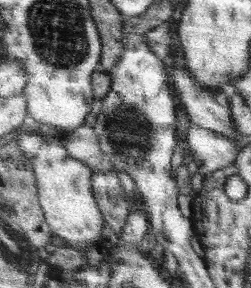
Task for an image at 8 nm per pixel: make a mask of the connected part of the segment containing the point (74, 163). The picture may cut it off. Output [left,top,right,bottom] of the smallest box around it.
[17,132,103,253]

